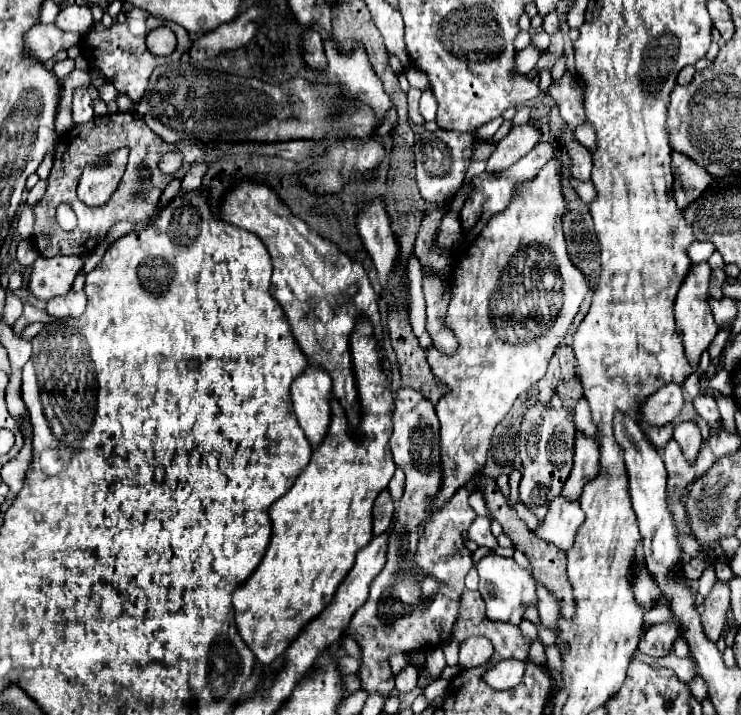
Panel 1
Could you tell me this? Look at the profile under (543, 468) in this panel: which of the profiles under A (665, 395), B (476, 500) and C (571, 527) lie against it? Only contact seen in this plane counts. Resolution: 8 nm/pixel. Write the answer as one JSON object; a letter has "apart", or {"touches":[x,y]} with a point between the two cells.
{"A":"apart","B":"apart","C":{"touches":[548,505]}}

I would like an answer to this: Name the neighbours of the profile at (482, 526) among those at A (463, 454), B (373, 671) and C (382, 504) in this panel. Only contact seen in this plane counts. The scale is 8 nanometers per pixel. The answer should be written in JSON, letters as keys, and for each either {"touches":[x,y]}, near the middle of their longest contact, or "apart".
{"A":"apart","B":{"touches":[471,523]},"C":"apart"}

